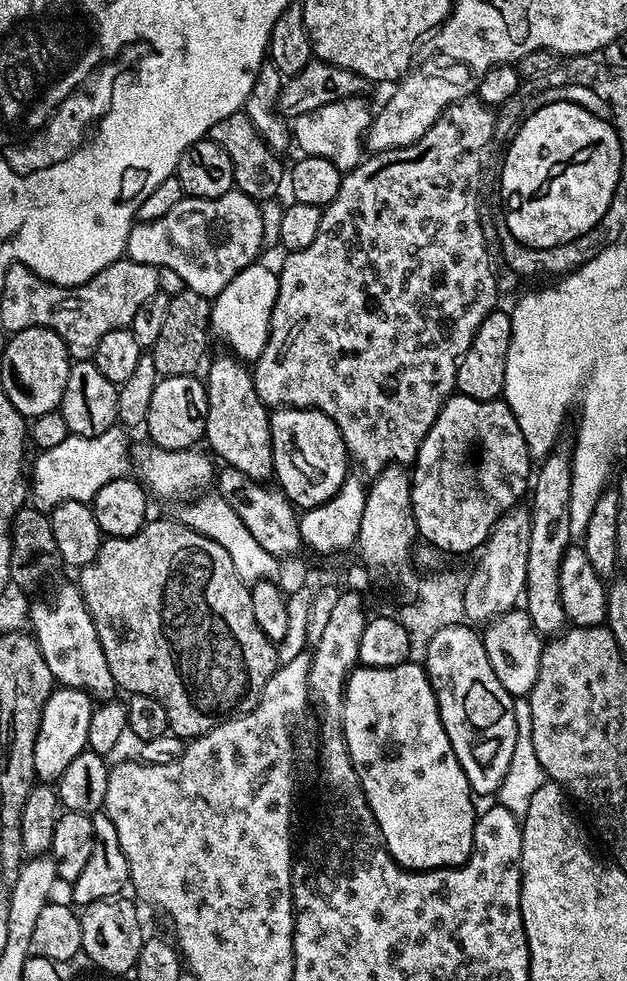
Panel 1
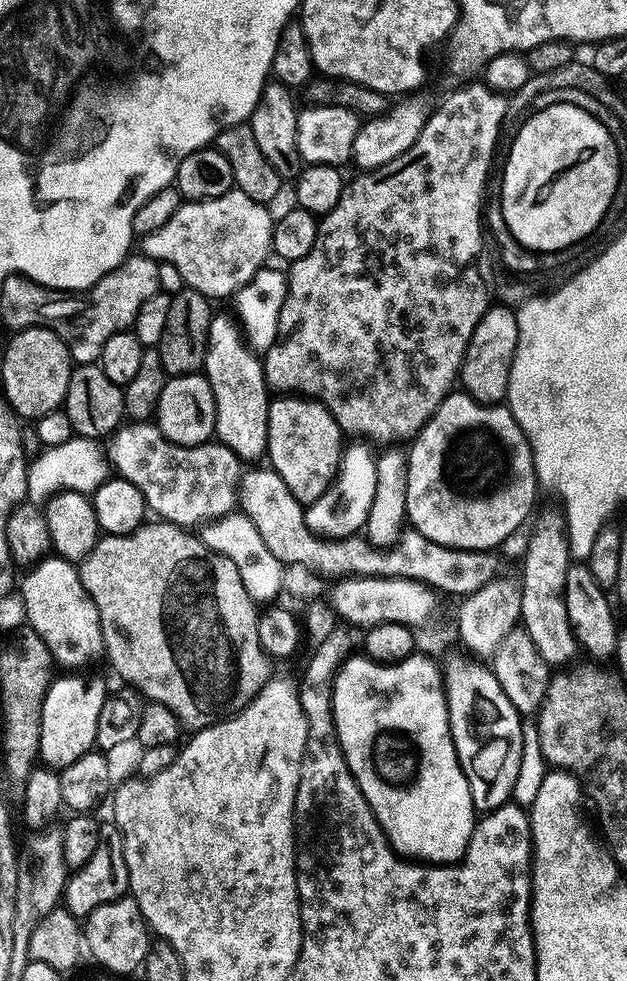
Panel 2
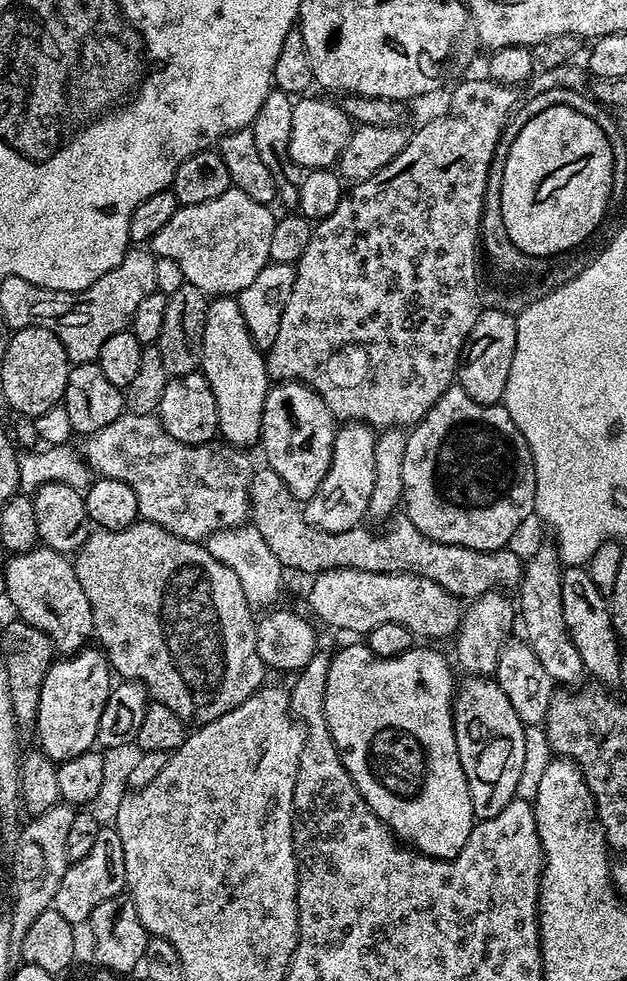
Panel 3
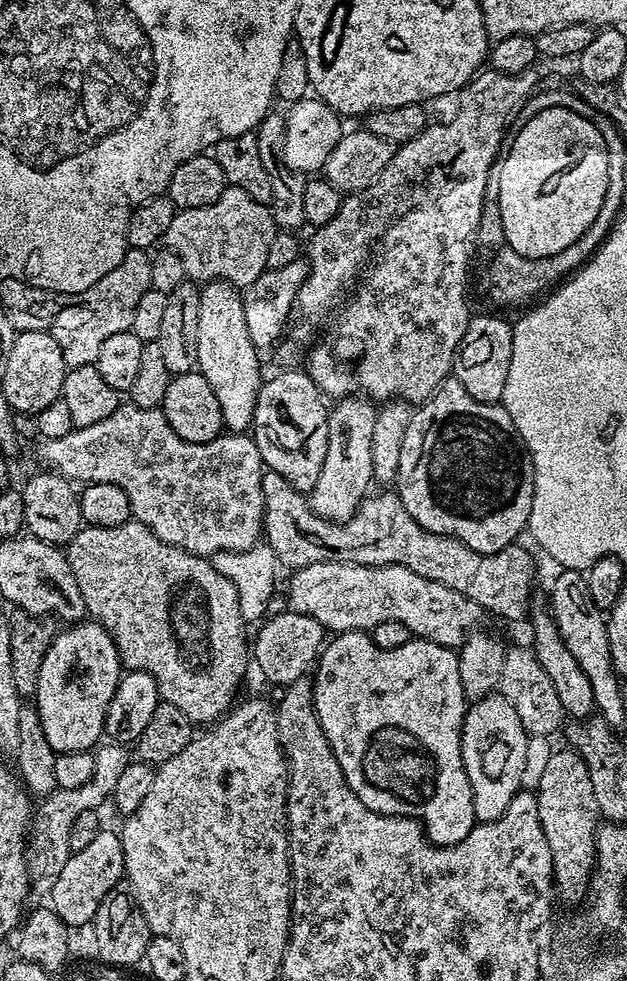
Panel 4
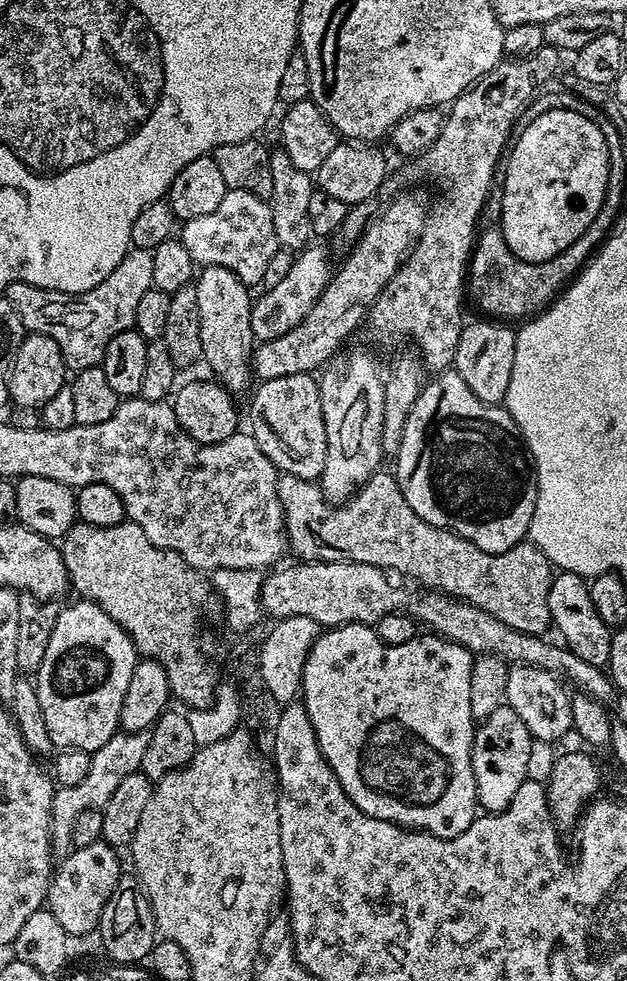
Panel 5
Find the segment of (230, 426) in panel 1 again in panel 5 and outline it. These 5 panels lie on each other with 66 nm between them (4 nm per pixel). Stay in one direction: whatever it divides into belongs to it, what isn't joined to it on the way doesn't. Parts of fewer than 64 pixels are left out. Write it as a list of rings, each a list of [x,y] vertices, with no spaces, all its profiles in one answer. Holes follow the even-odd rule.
[[[222,266],[200,268],[194,280],[198,290],[198,314],[202,326],[203,363],[213,377],[223,384],[229,392],[239,394],[248,383],[254,380],[252,371],[252,353],[254,337],[250,318],[252,317],[252,301],[254,299],[249,285],[243,284],[233,272]]]

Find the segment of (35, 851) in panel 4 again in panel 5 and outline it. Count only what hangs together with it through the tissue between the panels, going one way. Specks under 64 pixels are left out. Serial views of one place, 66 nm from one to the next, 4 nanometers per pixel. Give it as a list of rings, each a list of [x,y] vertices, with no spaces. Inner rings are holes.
[[[117,731],[116,735],[106,742],[97,752],[92,753],[92,765],[90,774],[86,774],[85,780],[78,782],[78,786],[57,787],[52,793],[52,850],[57,857],[63,858],[72,851],[72,839],[74,838],[74,818],[82,814],[82,810],[91,808],[103,809],[104,804],[118,790],[118,784],[128,774],[141,771],[140,764],[143,755],[146,754],[148,744],[148,732]]]

